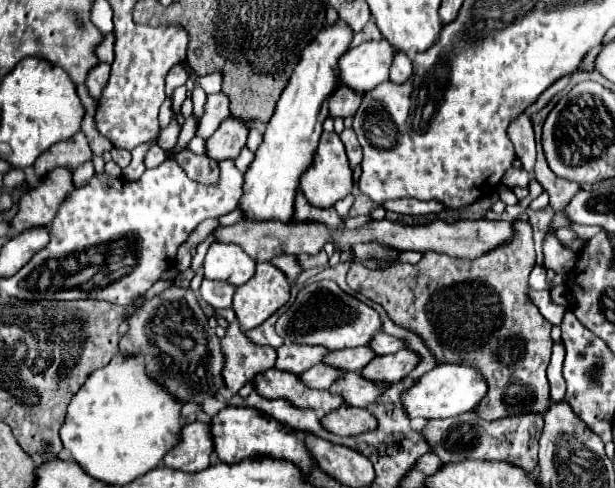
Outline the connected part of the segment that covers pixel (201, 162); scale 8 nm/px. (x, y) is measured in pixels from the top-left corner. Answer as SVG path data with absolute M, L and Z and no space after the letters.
M167 150L167 158L177 160L191 180L197 180L201 184L217 182L217 162L213 162L207 156L197 156L191 150L181 150L181 152Z

